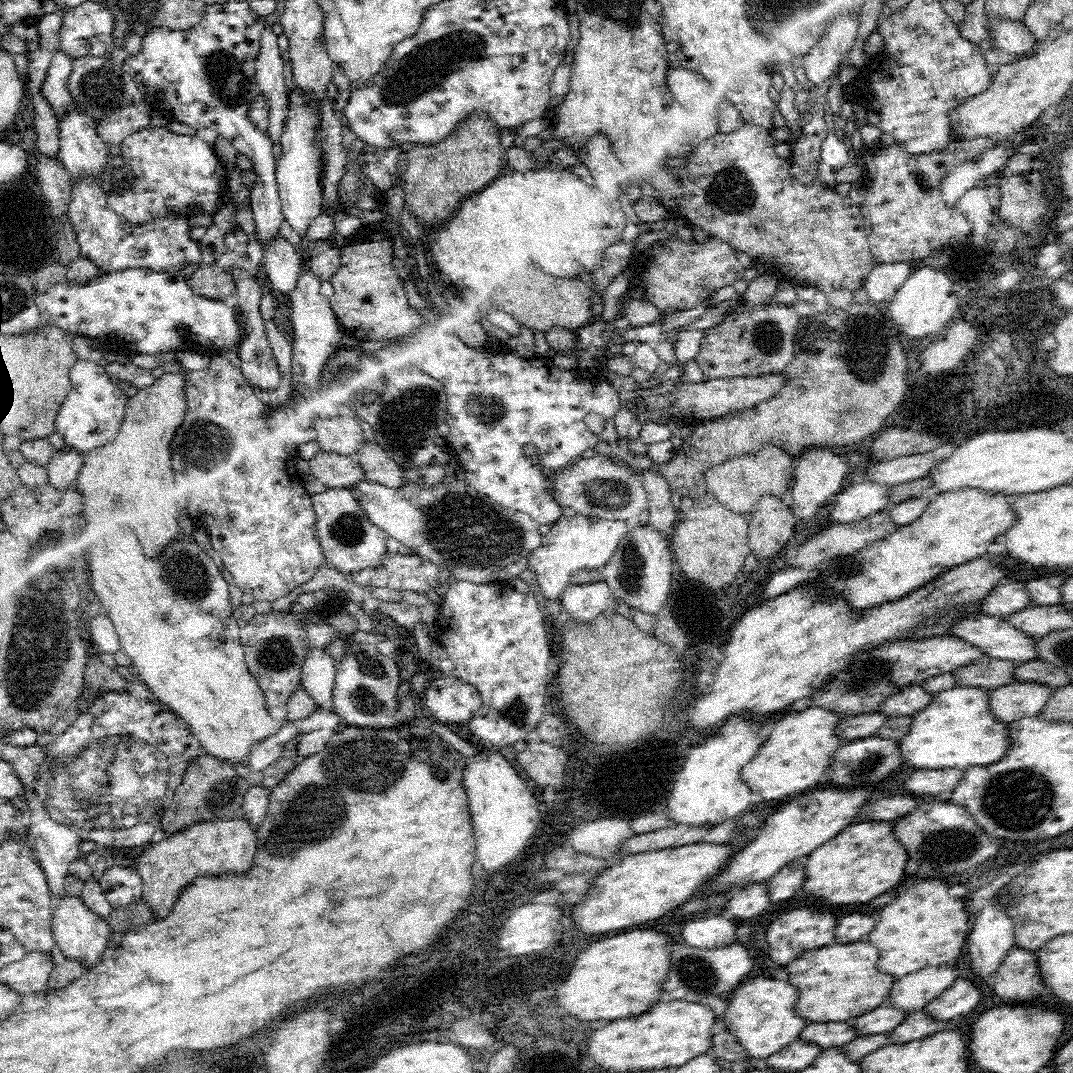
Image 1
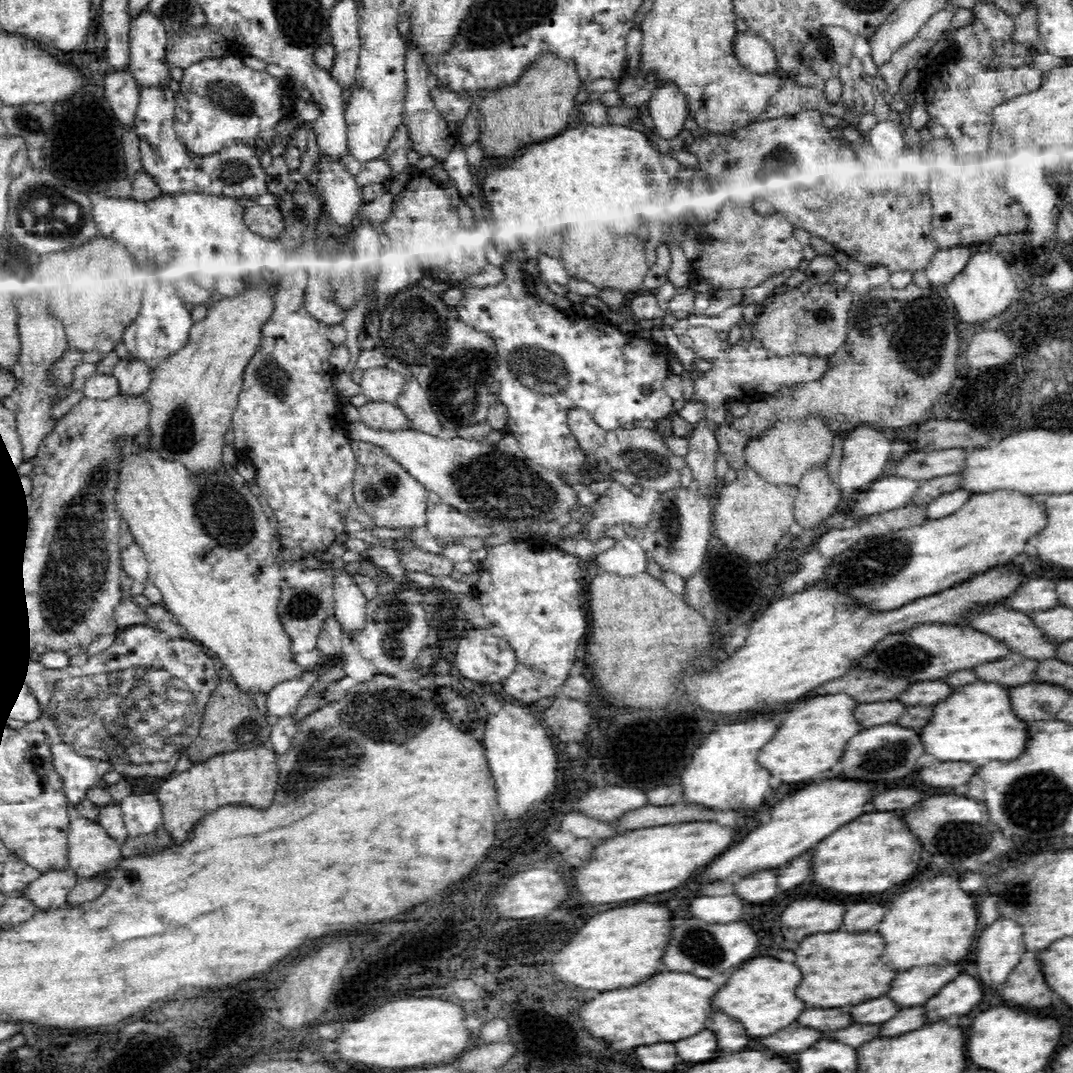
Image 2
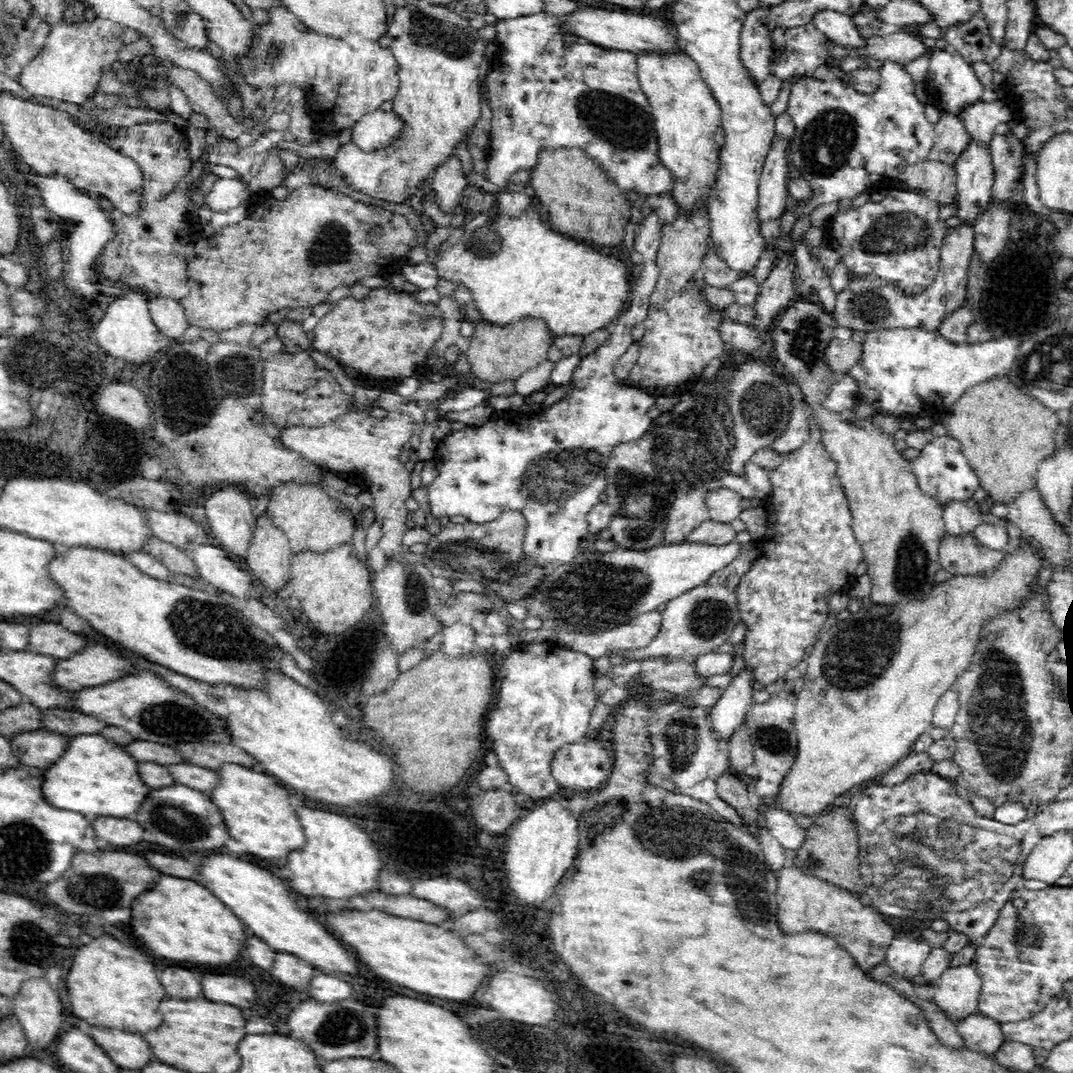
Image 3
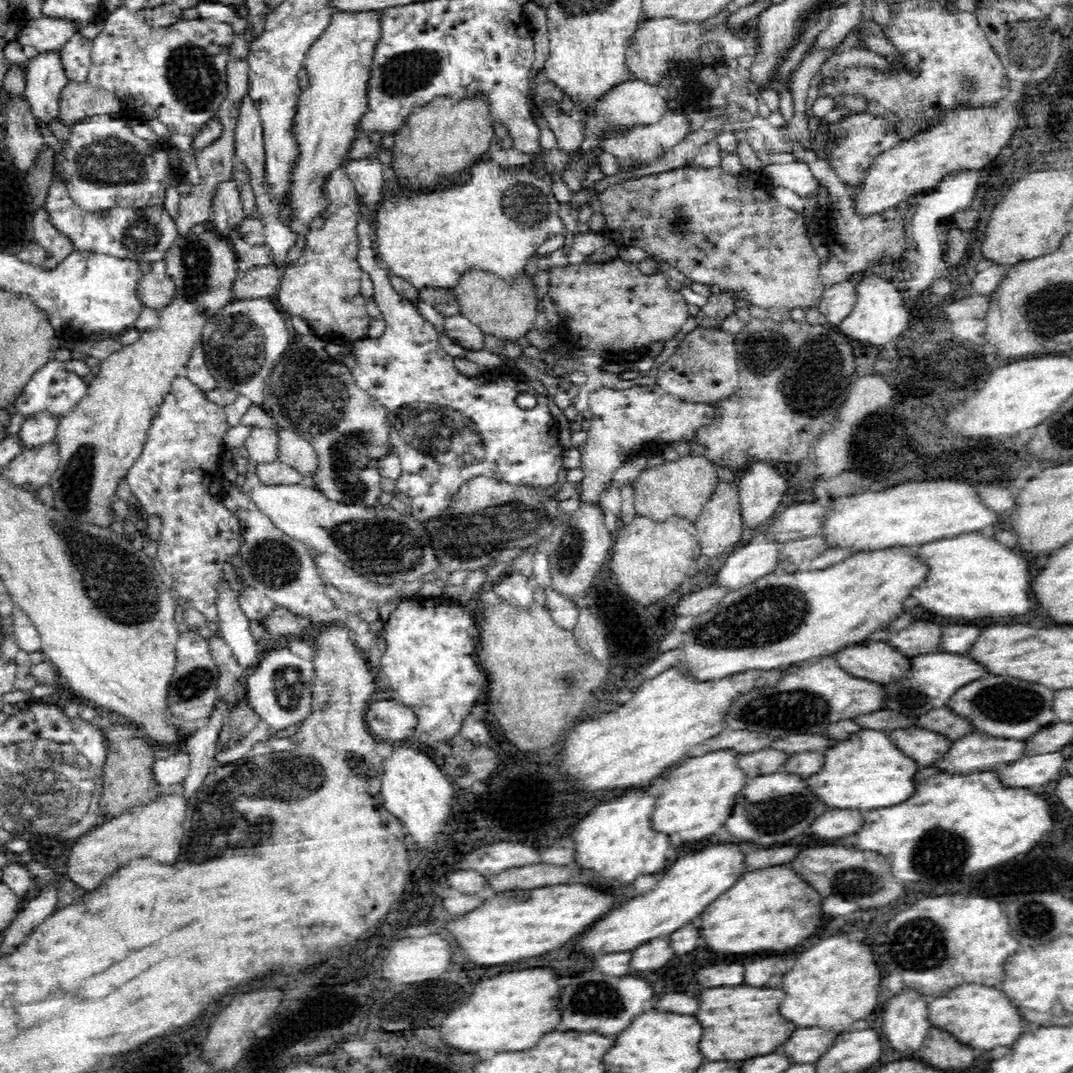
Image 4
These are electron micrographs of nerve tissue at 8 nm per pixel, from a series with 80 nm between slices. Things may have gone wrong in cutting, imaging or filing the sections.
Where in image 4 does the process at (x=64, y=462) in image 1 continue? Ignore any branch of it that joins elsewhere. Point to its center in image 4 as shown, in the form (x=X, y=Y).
(x=39, y=429)

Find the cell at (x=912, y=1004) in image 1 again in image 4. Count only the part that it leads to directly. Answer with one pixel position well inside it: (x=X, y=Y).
(x=806, y=1046)

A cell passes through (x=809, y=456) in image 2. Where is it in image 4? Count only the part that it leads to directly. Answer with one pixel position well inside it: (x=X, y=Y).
(x=681, y=488)

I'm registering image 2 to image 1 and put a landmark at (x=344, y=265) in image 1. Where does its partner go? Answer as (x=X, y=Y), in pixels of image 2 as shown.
(x=406, y=210)

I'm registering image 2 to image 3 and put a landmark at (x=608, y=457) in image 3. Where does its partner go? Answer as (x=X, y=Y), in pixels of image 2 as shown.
(x=494, y=348)

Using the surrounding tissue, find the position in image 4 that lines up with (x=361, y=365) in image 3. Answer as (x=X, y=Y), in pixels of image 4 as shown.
(x=641, y=339)

